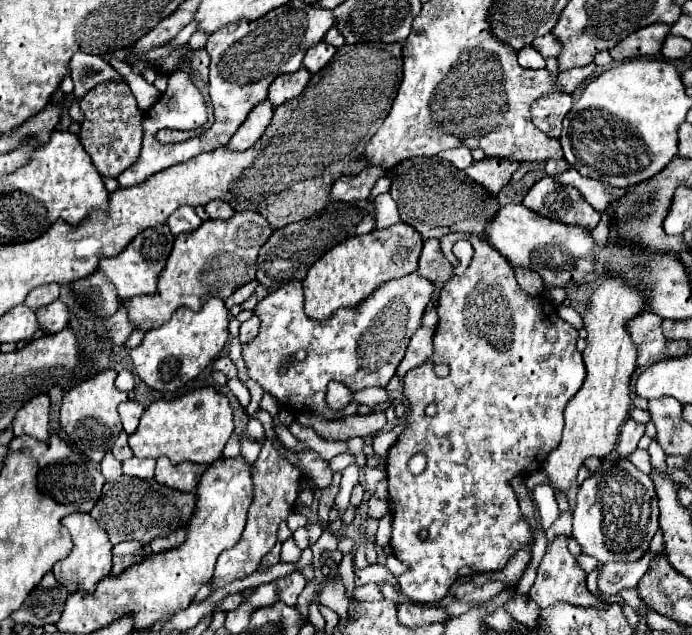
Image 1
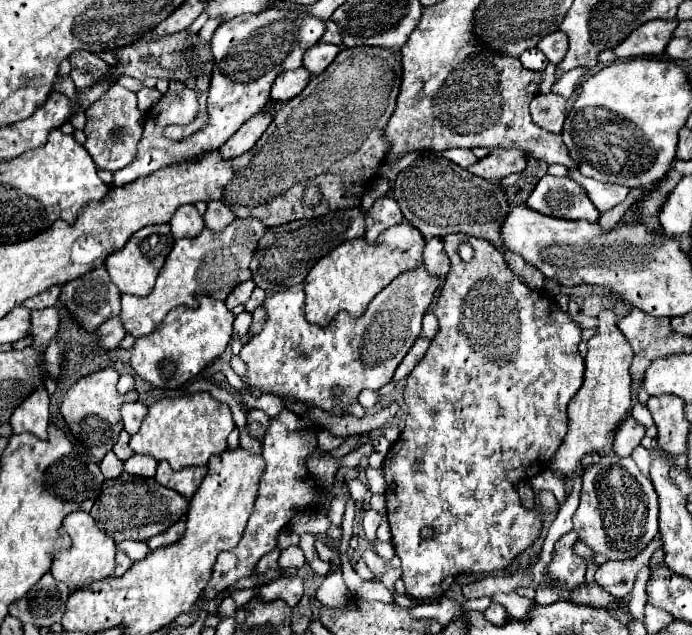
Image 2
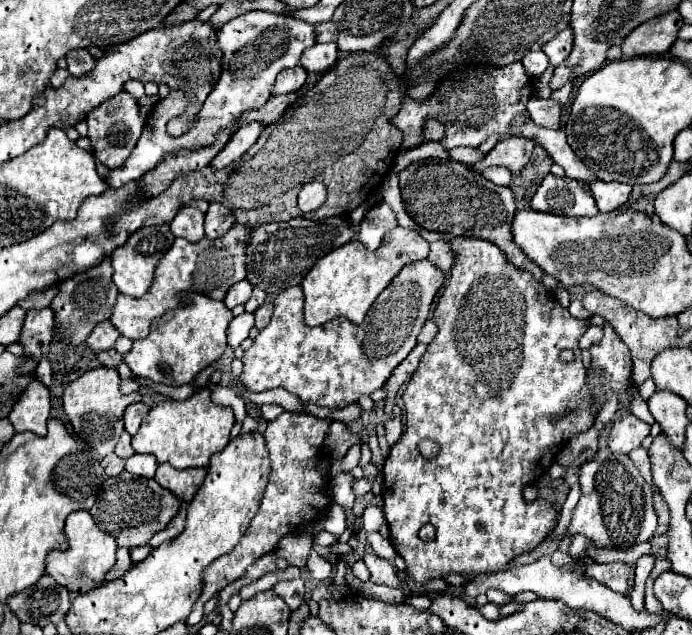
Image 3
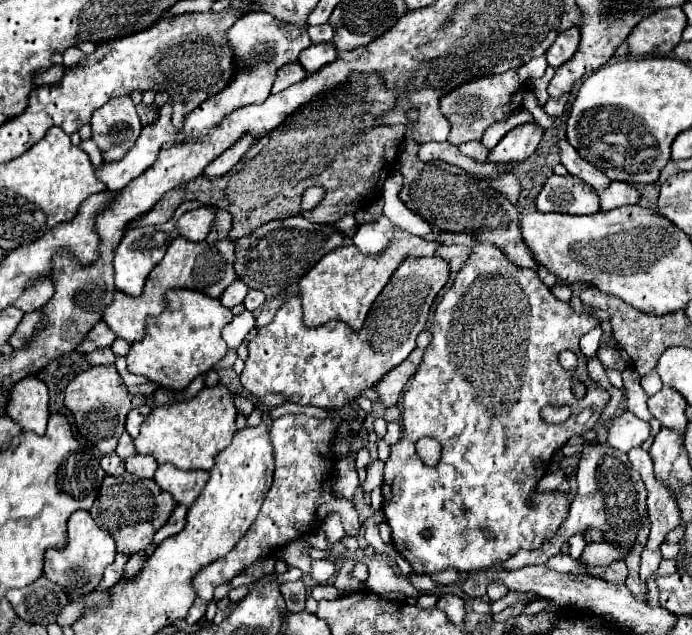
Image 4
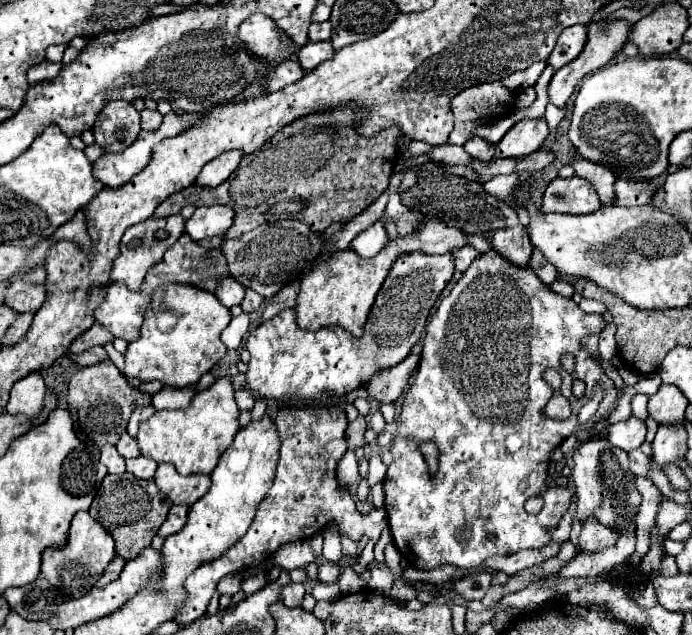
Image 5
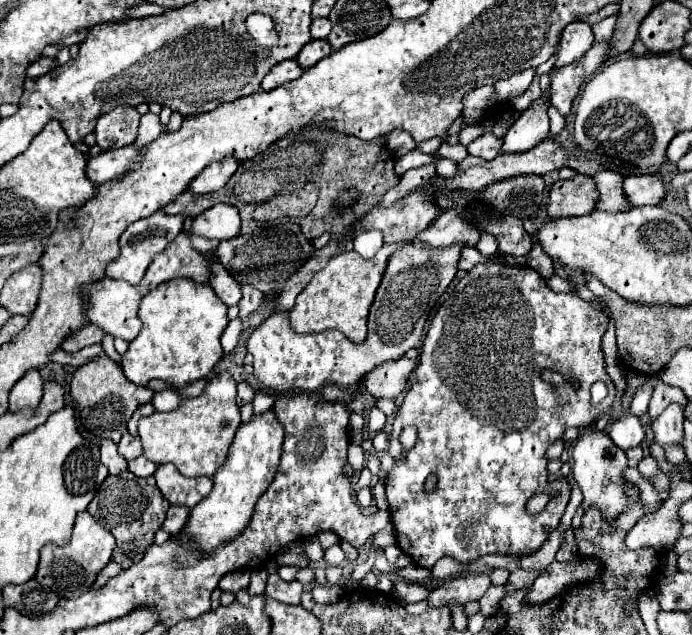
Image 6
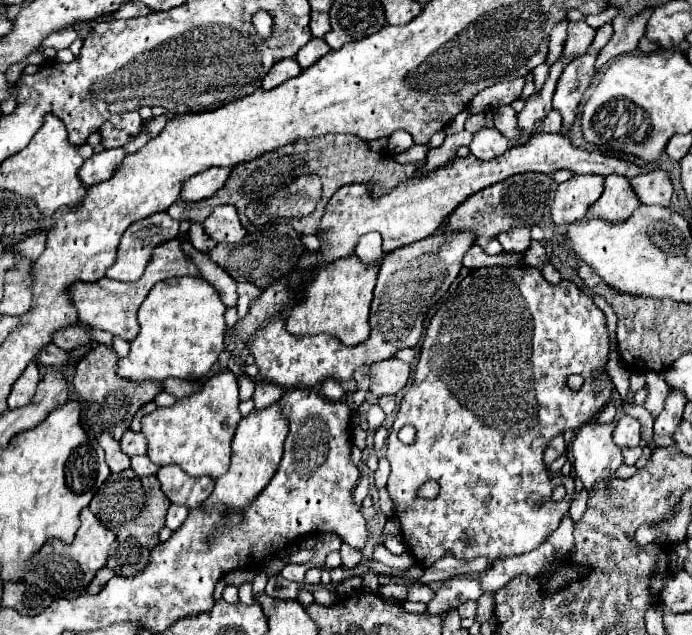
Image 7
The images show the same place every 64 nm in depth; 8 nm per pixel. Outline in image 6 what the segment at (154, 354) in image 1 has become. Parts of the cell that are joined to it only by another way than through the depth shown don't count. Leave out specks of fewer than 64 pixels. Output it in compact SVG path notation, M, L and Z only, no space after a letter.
M168 280L160 284L156 290L152 290L148 296L144 296L140 304L140 320L142 330L140 334L130 342L128 352L122 356L122 372L124 376L134 384L148 384L150 380L158 378L166 384L172 384L174 388L184 388L204 376L210 374L214 364L224 356L220 336L224 328L228 326L228 308L218 300L212 286L208 284L196 284L190 280Z

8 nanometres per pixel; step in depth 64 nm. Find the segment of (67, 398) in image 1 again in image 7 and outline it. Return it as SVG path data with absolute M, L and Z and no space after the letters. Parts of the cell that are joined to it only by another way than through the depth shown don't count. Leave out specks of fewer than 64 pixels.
M96 344L78 362L72 384L74 384L74 392L84 402L82 420L88 426L88 430L96 436L102 434L102 432L110 432L110 436L114 440L120 440L122 434L128 430L128 426L130 426L134 414L138 412L138 408L144 406L146 402L152 402L154 396L158 392L162 392L162 384L160 382L132 384L130 380L124 380L122 376L116 374L116 364L118 364L116 352L108 346L104 346L104 344Z

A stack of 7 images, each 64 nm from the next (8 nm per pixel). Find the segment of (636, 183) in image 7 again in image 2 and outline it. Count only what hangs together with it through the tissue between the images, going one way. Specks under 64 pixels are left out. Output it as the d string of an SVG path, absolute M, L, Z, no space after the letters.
M570 172L568 178L572 178L576 184L580 184L588 198L592 200L592 204L600 210L600 212L606 212L606 210L612 210L616 204L620 204L626 194L628 194L628 188L620 186L620 184L604 184L604 182L596 182L592 178L586 178L582 176L580 172Z

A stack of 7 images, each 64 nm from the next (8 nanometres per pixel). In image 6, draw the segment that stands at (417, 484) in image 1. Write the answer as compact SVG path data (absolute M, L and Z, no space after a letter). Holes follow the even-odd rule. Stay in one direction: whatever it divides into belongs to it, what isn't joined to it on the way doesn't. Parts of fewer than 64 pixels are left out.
M480 262L476 264L470 272L466 272L466 276L454 286L452 294L442 302L442 306L438 308L436 316L432 318L430 322L430 328L428 328L428 334L424 338L424 344L422 344L422 352L420 352L420 358L418 358L418 368L416 368L416 384L408 390L408 394L404 396L404 402L394 418L394 430L392 430L392 436L390 436L390 444L388 444L388 454L394 458L394 468L390 470L390 474L386 476L386 496L388 496L388 512L390 512L390 518L392 518L392 524L394 524L394 532L396 532L396 542L400 546L400 550L412 558L412 564L416 566L422 566L422 568L432 568L440 558L444 556L450 556L462 564L470 564L474 560L478 560L480 556L486 556L486 554L510 554L510 556L520 556L520 554L532 554L536 550L540 550L540 546L548 540L548 532L554 530L568 506L568 500L570 500L570 484L566 480L554 480L554 482L546 482L548 480L548 472L546 472L546 450L552 442L560 440L564 436L564 432L572 426L576 428L588 428L592 426L602 414L606 414L614 402L614 396L616 396L616 386L614 382L610 380L610 376L606 374L606 368L604 368L604 356L602 356L602 350L600 350L600 340L602 340L602 334L606 332L606 326L608 326L608 318L604 312L598 312L594 308L588 306L588 302L580 300L576 296L576 292L570 292L570 294L564 294L564 292L552 292L544 278L528 268L528 266L512 266L512 264L504 264L504 262ZM540 370L556 370L564 376L566 384L556 388L548 382L544 382L540 378ZM572 380L578 380L580 382L580 390L574 390L572 386ZM602 380L606 386L608 386L608 396L604 398L604 402L596 408L590 406L590 386L594 382ZM404 426L416 426L418 430L418 440L414 444L412 450L404 450L402 444L400 444L400 432ZM430 474L436 474L438 476L438 484L432 492L426 492L424 490L424 482ZM540 492L546 492L550 496L550 502L546 506L546 510L542 514L528 514L526 512L526 500L534 494L540 494Z

